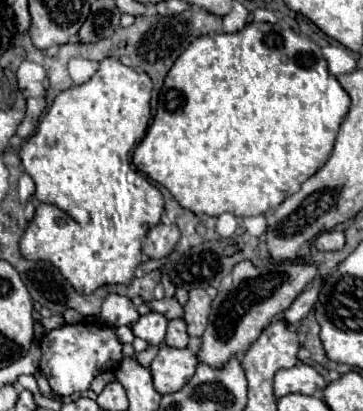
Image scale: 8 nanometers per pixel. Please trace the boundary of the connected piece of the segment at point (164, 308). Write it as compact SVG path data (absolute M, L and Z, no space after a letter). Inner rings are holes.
M161 298L161 300L151 300L149 302L151 310L159 312L159 314L165 314L169 320L173 318L183 318L183 306L177 302L177 298Z

